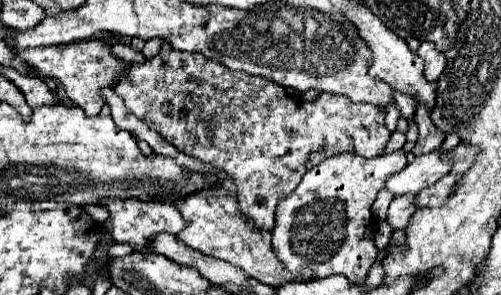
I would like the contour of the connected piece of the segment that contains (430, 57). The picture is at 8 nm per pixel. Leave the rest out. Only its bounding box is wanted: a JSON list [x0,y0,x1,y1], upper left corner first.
[416,41,446,83]

